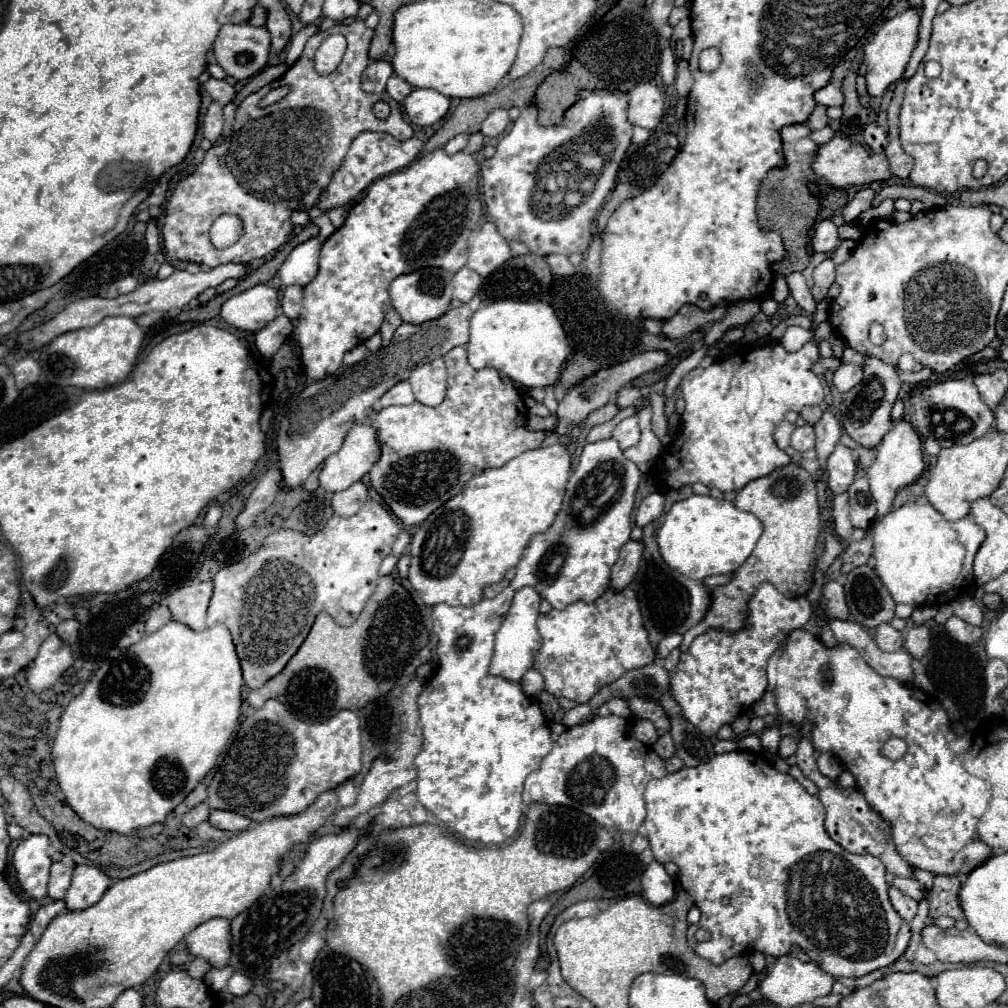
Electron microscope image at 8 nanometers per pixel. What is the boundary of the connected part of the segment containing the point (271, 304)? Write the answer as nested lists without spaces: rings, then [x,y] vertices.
[[[266,284],[248,288],[242,294],[230,296],[220,308],[220,320],[226,324],[256,332],[262,330],[276,318],[278,312],[278,292]]]

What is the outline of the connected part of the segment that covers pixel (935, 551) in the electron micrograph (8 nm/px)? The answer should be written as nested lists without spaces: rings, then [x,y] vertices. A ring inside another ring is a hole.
[[[924,498],[904,504],[892,512],[888,512],[880,522],[876,520],[870,528],[872,540],[874,540],[874,560],[876,560],[876,574],[884,582],[886,590],[892,594],[892,598],[898,604],[910,604],[910,606],[922,606],[922,604],[944,604],[952,598],[956,598],[966,586],[972,584],[972,560],[980,544],[984,542],[984,530],[972,522],[972,518],[962,518],[956,522],[944,520]]]

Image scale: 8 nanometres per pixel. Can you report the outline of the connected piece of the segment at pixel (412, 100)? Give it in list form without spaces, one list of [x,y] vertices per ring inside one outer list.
[[[416,88],[404,100],[404,112],[416,126],[432,126],[450,108],[450,98],[428,88]]]

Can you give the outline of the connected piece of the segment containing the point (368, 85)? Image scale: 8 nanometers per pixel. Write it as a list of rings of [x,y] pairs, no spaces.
[[[378,60],[368,64],[362,74],[362,90],[366,92],[384,92],[386,80],[392,76],[392,64],[388,60]]]

